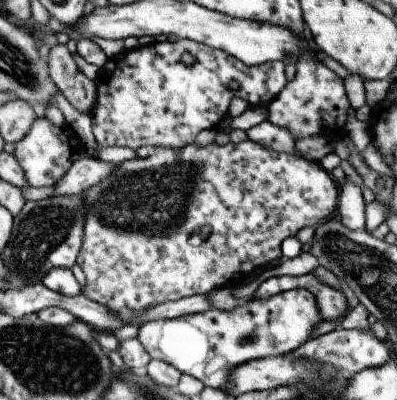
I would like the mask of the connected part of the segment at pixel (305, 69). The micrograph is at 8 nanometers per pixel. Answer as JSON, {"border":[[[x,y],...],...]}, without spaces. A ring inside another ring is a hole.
{"border":[[[302,50],[302,58],[296,62],[297,72],[294,80],[284,86],[282,92],[267,105],[267,121],[284,128],[292,134],[295,142],[302,138],[323,136],[331,144],[348,137],[346,121],[351,108],[342,78],[328,69],[321,60],[314,60]]]}

